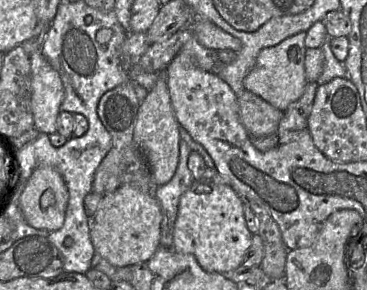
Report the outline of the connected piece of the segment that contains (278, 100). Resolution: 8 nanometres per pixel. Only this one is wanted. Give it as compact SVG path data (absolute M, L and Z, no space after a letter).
M302 31L275 46L261 50L254 66L243 80L244 88L281 111L296 102L302 96L308 82L304 67L305 38L306 32Z

